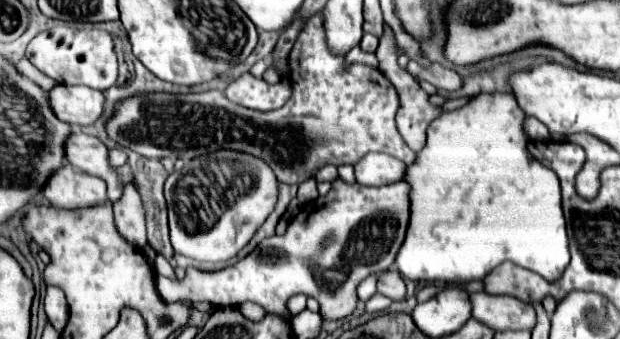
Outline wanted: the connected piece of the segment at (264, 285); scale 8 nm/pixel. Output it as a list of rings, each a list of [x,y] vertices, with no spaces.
[[[336,179],[328,195],[318,197],[300,209],[300,213],[290,221],[284,235],[272,235],[264,239],[242,261],[214,273],[204,273],[194,267],[188,267],[186,277],[182,281],[176,283],[156,281],[156,289],[162,297],[206,301],[216,307],[226,307],[226,305],[236,307],[244,301],[252,301],[262,305],[266,313],[278,315],[282,319],[290,317],[288,299],[298,293],[306,293],[320,301],[324,319],[342,319],[348,317],[356,307],[358,283],[368,275],[388,271],[394,265],[394,259],[404,243],[408,223],[410,223],[410,185],[406,181],[398,181],[382,187],[364,187],[360,183],[346,185],[342,179]]]

